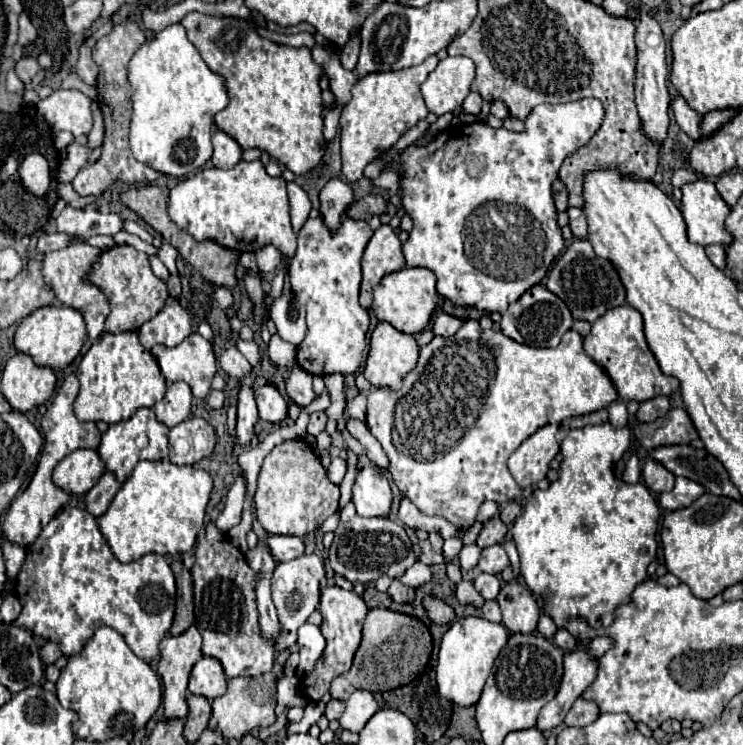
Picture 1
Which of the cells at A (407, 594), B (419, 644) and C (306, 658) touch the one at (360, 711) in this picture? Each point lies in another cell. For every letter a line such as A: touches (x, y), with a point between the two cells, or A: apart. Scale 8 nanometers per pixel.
A: apart
B: touches (358, 689)
C: apart

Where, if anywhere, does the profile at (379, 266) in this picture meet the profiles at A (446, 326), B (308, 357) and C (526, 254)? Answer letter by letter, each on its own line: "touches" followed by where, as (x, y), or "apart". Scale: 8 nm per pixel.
A: apart
B: touches (361, 273)
C: touches (403, 255)

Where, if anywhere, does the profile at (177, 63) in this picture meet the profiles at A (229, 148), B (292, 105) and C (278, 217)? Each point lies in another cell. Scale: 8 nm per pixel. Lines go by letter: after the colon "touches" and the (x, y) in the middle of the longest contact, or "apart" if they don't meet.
A: touches (212, 146)
B: touches (209, 69)
C: touches (194, 173)

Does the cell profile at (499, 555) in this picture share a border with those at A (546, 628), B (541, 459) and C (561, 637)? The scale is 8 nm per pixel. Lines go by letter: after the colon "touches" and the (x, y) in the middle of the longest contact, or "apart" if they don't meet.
A: apart
B: apart
C: apart

